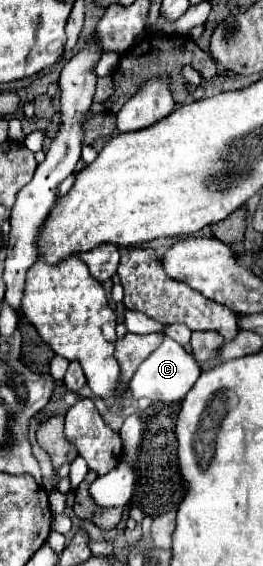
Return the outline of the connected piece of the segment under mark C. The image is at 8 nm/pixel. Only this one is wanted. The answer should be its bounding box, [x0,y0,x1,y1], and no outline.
[128,336,200,402]

